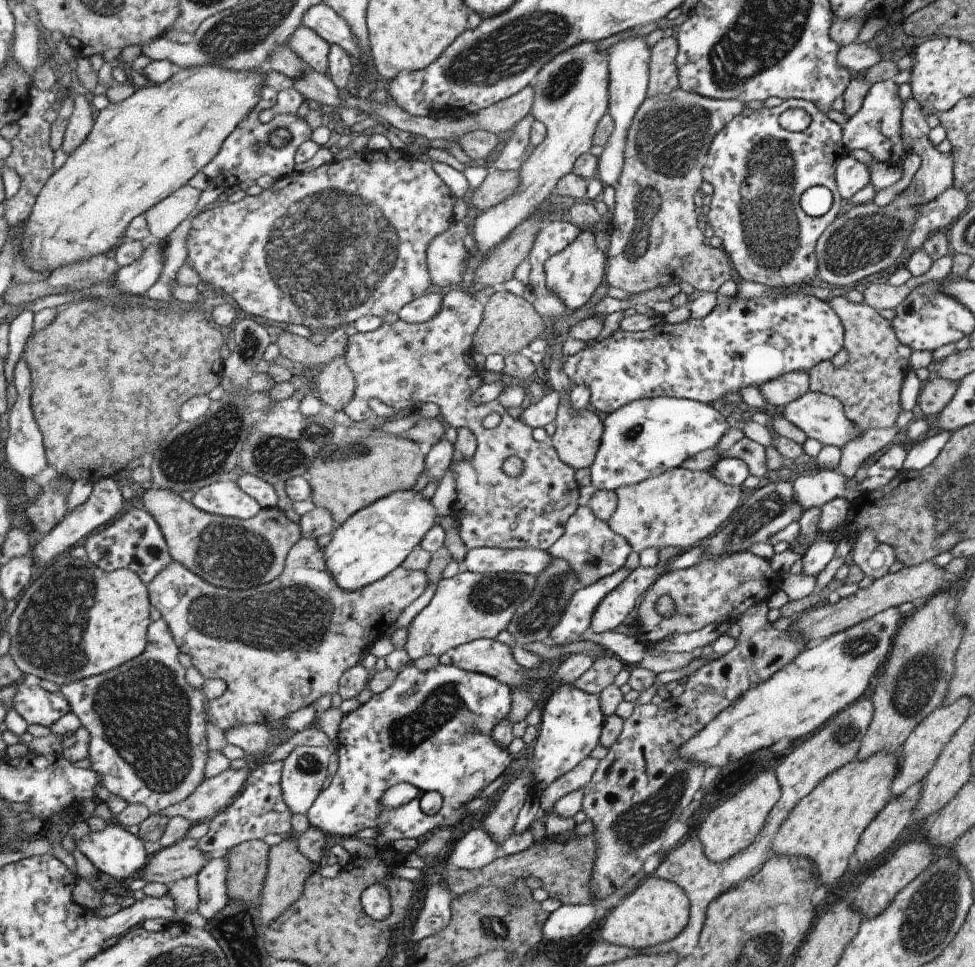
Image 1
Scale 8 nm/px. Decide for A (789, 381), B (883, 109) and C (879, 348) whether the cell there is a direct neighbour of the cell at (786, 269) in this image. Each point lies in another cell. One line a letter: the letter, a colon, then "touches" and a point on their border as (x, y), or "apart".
A: apart
B: touches (841, 139)
C: apart

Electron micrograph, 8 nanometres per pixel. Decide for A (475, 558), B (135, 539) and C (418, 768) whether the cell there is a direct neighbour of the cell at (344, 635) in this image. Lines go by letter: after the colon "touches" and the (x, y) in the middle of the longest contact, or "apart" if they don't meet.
A: apart
B: touches (161, 571)
C: apart

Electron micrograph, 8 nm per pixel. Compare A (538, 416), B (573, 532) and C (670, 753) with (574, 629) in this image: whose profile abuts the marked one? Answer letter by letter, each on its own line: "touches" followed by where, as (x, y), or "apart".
A: apart
B: touches (601, 576)
C: apart

